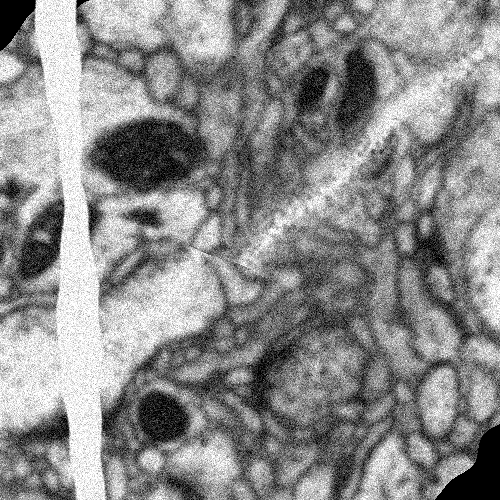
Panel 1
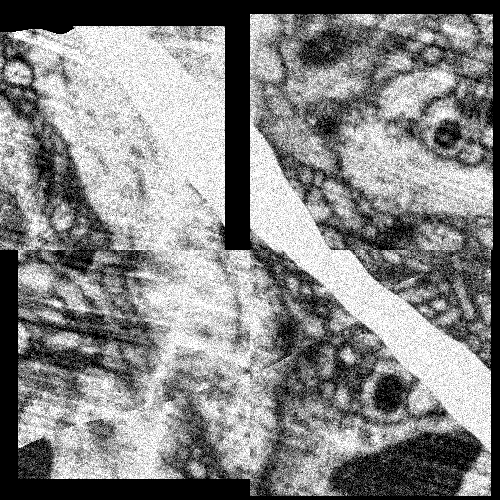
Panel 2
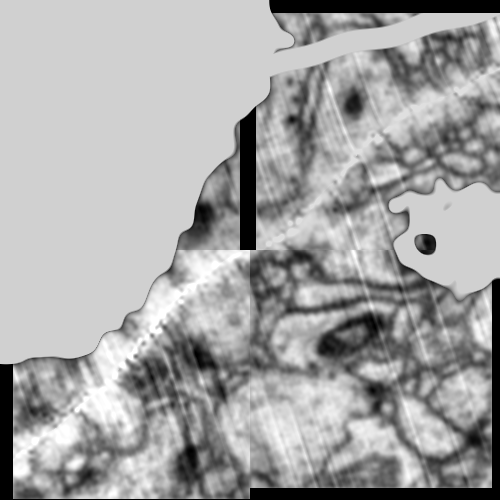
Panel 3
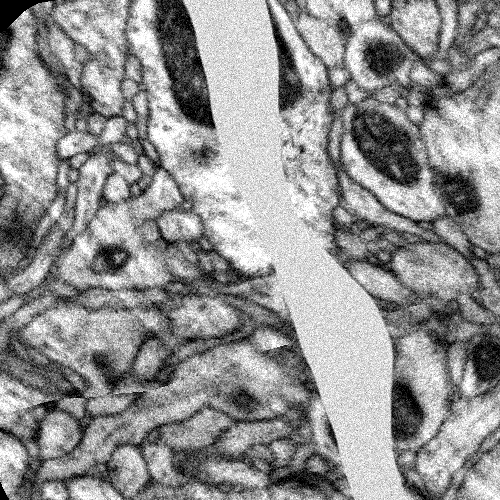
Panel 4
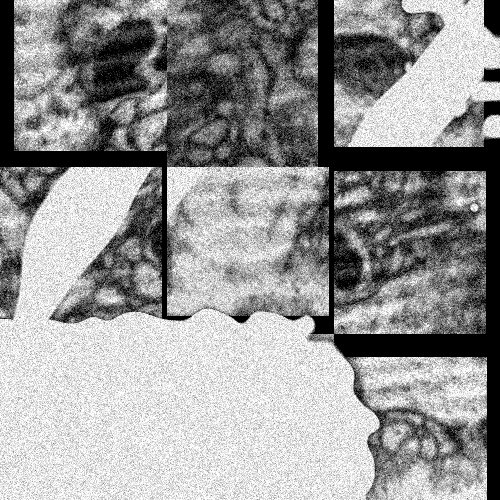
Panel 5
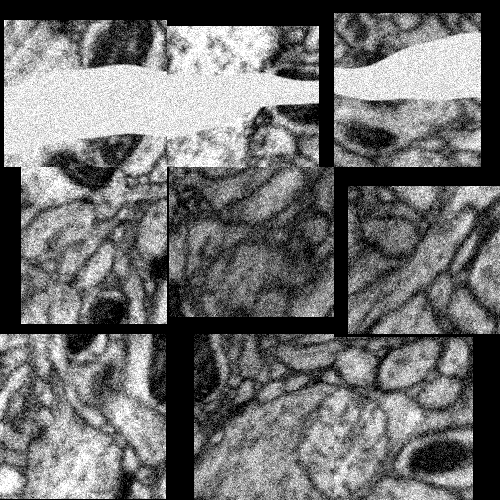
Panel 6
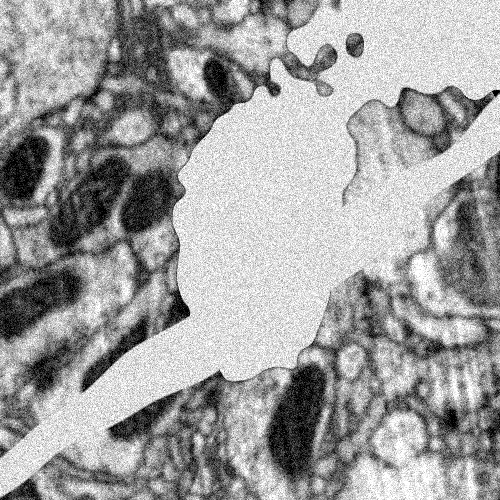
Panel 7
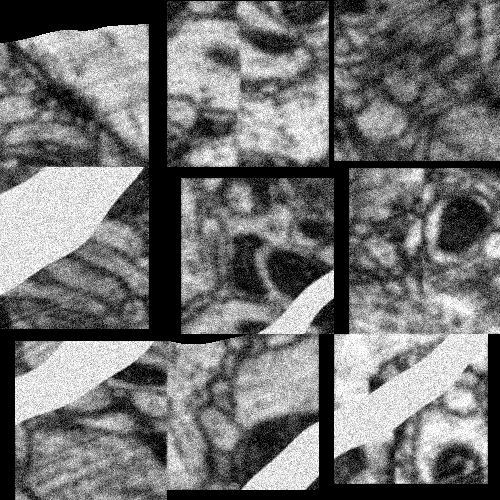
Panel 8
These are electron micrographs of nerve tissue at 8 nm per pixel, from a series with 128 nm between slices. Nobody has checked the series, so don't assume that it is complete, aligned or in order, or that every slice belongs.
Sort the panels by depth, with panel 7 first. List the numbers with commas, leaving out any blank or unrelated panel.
7, 3, 4, 6, 1, 8, 5, 2

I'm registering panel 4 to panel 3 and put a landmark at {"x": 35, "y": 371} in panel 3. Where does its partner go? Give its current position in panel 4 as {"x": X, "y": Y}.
{"x": 497, "y": 495}

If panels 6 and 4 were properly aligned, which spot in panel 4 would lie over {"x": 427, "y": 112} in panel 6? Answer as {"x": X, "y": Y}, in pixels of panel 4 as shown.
{"x": 41, "y": 248}

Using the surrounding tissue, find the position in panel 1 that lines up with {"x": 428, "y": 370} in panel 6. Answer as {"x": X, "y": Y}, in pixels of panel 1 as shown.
{"x": 452, "y": 402}

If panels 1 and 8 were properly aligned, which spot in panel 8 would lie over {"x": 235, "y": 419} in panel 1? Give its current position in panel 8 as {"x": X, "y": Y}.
{"x": 414, "y": 300}

